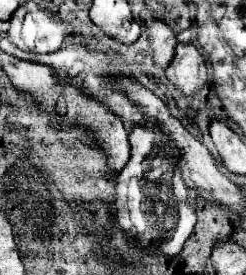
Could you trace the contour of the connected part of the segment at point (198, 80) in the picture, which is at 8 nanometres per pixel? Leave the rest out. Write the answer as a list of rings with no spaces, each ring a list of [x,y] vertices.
[[[195,43],[177,45],[175,59],[165,69],[165,77],[183,95],[193,95],[207,83],[207,63]]]

